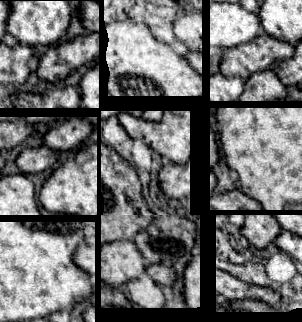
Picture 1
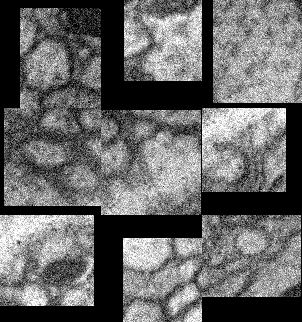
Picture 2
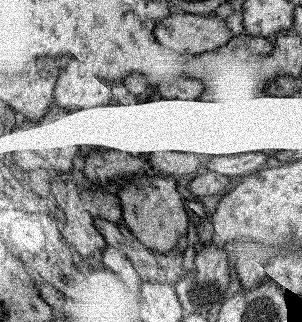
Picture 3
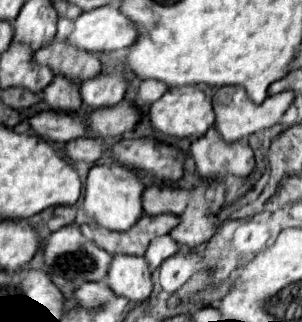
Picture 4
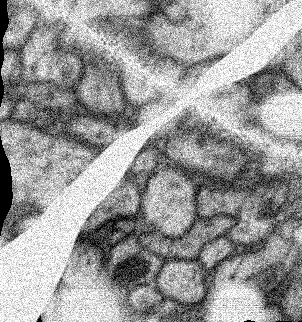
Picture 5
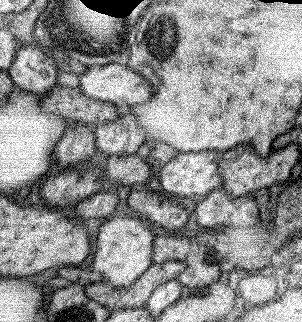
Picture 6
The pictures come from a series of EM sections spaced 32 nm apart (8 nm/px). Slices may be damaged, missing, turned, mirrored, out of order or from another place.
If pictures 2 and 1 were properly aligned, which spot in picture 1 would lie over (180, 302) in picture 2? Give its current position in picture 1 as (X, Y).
(295, 247)

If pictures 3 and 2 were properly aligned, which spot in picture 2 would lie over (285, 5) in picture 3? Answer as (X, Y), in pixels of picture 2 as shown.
(33, 58)

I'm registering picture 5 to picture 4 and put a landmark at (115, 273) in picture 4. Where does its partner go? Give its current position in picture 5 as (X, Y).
(162, 277)

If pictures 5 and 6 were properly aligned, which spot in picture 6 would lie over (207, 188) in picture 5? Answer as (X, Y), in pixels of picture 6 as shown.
(162, 237)

